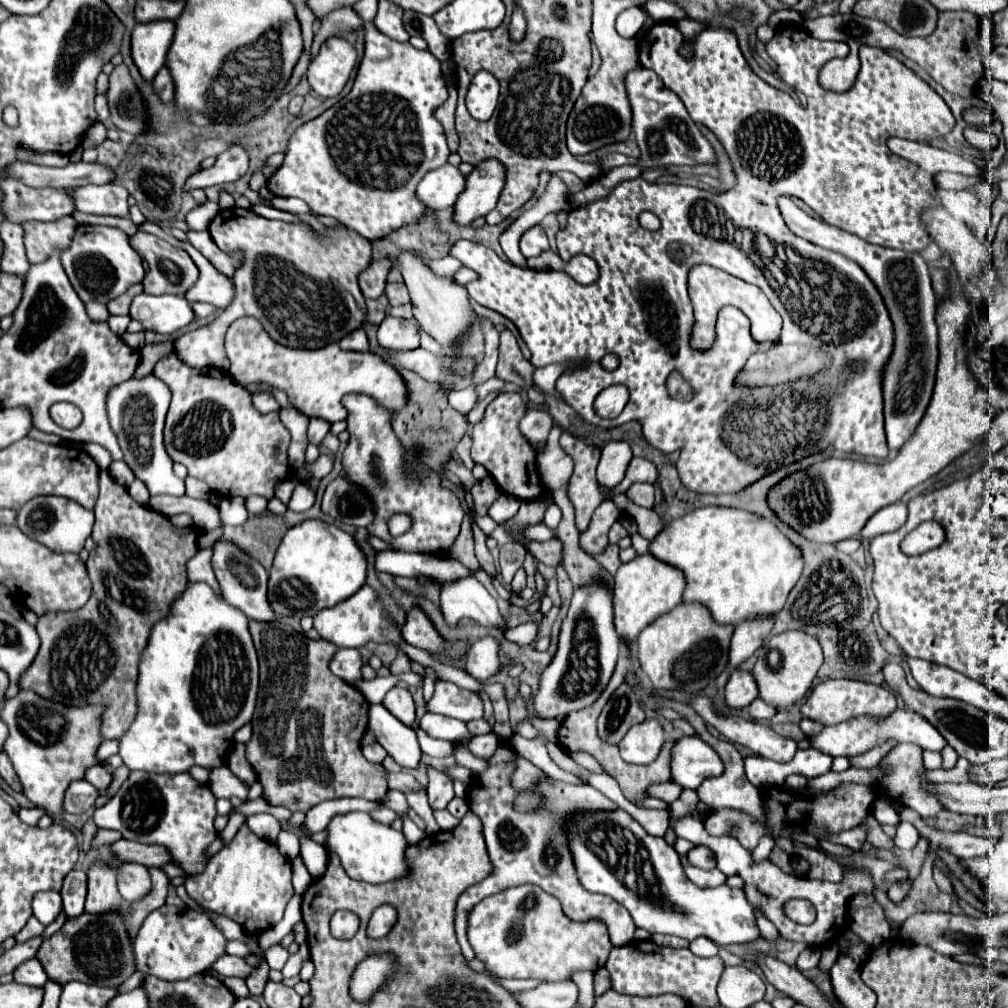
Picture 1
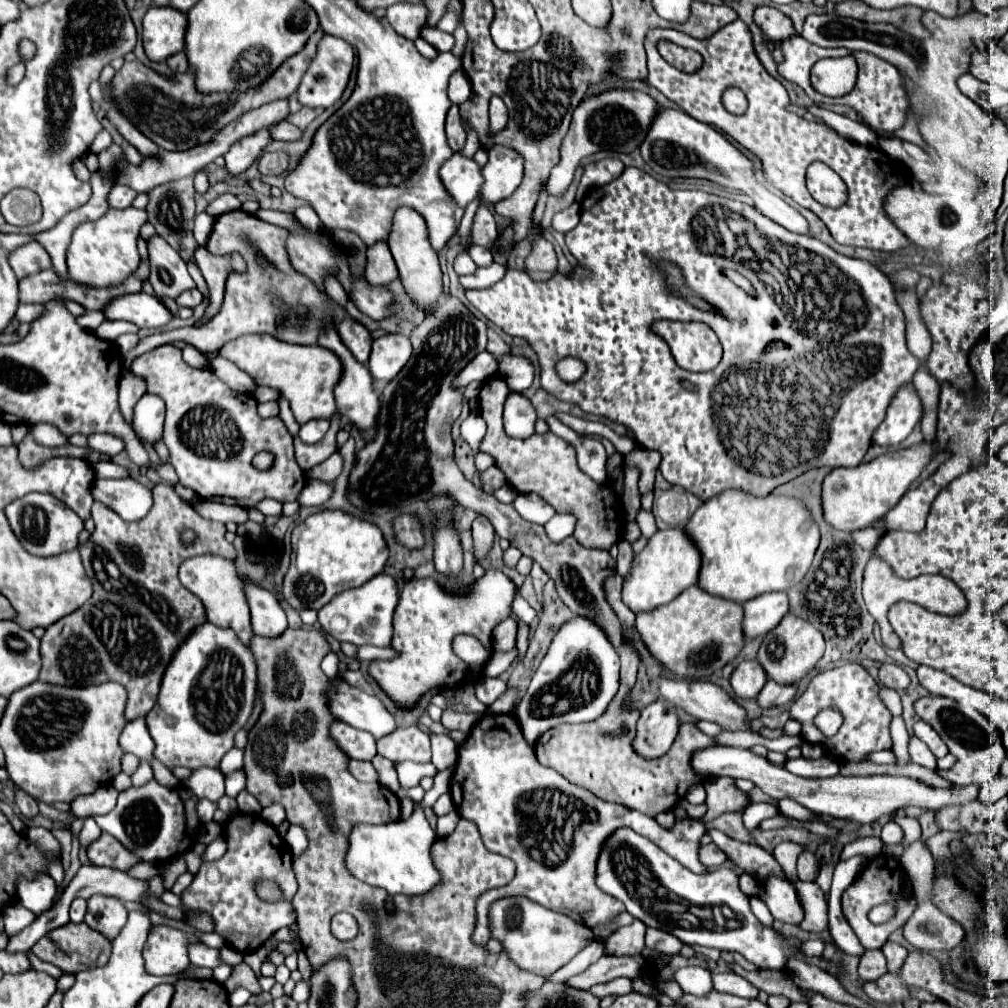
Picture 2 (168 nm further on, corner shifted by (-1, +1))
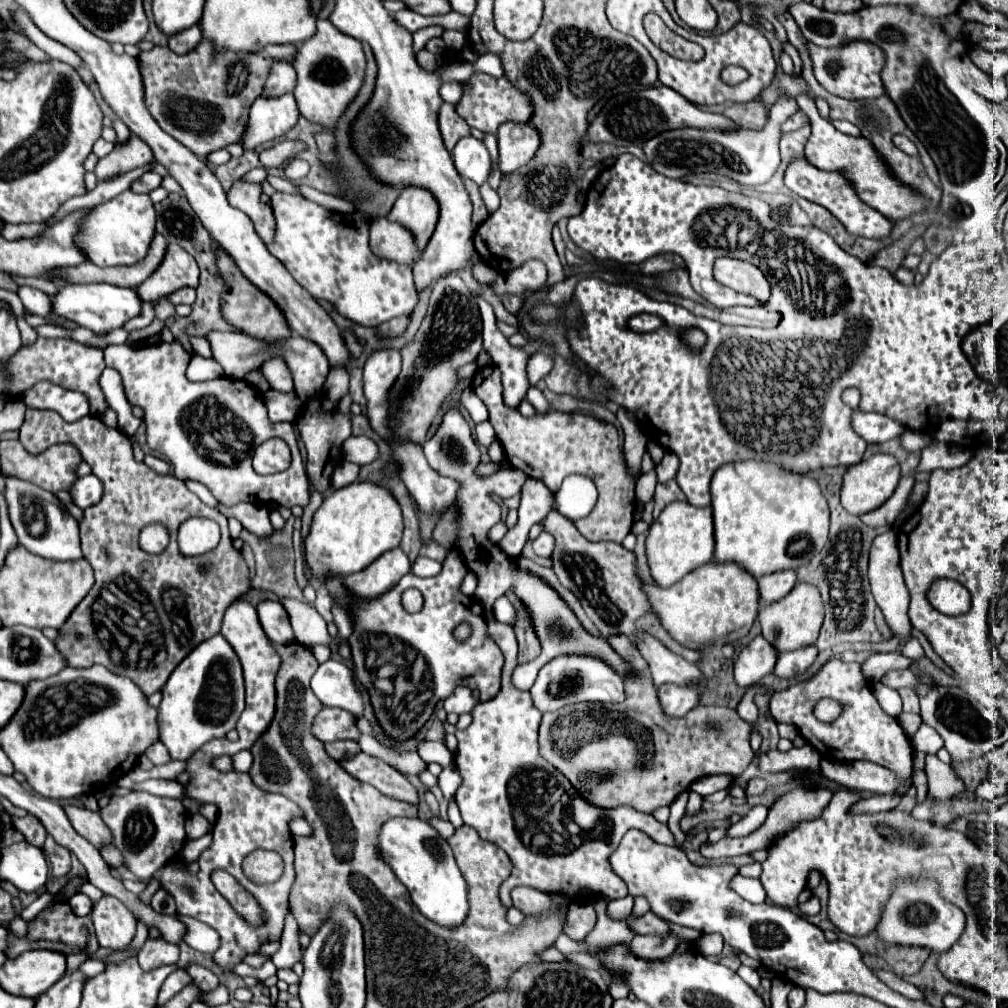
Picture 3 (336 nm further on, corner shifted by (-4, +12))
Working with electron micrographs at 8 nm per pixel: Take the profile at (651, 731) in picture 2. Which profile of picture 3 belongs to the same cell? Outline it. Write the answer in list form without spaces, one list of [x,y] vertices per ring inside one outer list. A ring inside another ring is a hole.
[[[663,684],[659,686],[659,700],[669,716],[685,716],[699,704],[703,688],[695,688],[695,684],[687,684],[687,688],[677,684]]]

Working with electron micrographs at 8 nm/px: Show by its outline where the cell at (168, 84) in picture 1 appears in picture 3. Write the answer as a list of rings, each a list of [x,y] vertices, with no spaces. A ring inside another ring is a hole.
[[[195,24],[195,26],[191,26],[191,28],[187,28],[187,30],[171,36],[171,38],[169,38],[169,48],[171,48],[173,52],[177,52],[177,54],[187,54],[187,52],[193,50],[201,40],[203,40],[201,28]]]

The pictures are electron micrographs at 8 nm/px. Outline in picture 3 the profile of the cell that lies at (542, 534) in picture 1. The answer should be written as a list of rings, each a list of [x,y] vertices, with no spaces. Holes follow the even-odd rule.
[[[567,476],[557,490],[559,512],[571,520],[585,518],[597,502],[597,490],[585,476]]]

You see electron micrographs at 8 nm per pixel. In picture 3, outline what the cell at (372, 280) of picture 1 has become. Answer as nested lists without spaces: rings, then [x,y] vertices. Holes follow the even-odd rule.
[[[387,218],[371,222],[371,250],[379,258],[399,264],[413,264],[419,252],[417,242],[411,240],[411,230],[397,222],[389,222]]]

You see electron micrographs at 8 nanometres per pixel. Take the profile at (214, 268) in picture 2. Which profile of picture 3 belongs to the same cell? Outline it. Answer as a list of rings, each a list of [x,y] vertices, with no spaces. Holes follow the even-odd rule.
[[[157,342],[133,350],[127,344],[109,346],[105,348],[105,364],[121,374],[129,404],[143,408],[147,444],[151,450],[157,450],[169,458],[173,464],[173,474],[179,480],[201,482],[213,496],[217,496],[217,502],[223,506],[235,506],[249,500],[263,504],[277,500],[287,508],[305,508],[309,504],[309,480],[305,476],[305,466],[297,448],[293,426],[289,422],[275,424],[267,418],[267,408],[257,388],[249,386],[245,380],[231,378],[189,382],[185,378],[189,354],[179,342]],[[183,430],[211,430],[201,438],[203,450],[199,450],[199,444],[193,446]],[[267,438],[281,438],[287,442],[293,454],[289,470],[273,476],[255,474],[251,466],[251,452]]]

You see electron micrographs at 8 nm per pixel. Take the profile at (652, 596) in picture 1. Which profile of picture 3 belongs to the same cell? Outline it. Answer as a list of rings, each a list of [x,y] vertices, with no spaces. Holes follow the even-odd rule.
[[[689,502],[667,504],[659,514],[659,518],[651,524],[647,536],[647,558],[655,582],[663,588],[673,586],[697,566],[713,560],[713,552],[715,552],[713,546],[715,546],[713,516],[709,506],[695,508]]]

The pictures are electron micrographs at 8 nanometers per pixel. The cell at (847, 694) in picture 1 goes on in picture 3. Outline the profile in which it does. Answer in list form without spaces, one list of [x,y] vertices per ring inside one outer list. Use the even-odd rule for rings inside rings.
[[[839,660],[827,662],[823,670],[811,680],[797,682],[781,692],[773,692],[769,700],[769,710],[777,722],[797,726],[801,736],[823,758],[835,760],[835,762],[841,762],[841,760],[875,762],[897,776],[897,780],[901,782],[899,792],[897,792],[899,796],[903,796],[909,790],[911,774],[913,774],[913,748],[911,748],[909,736],[903,732],[897,718],[891,718],[889,714],[883,712],[883,708],[879,706],[879,702],[875,700],[871,692],[869,682],[863,678],[857,662],[851,662],[851,664],[845,664]],[[821,698],[833,698],[841,702],[843,712],[847,714],[841,714],[839,718],[835,718],[833,724],[817,720],[813,710]]]

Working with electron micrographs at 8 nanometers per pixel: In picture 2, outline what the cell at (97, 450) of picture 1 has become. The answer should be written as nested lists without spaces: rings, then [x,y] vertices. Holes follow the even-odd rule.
[[[96,433],[96,435],[88,437],[88,443],[90,443],[90,447],[94,447],[96,451],[108,453],[110,457],[122,453],[122,449],[124,449],[124,443],[122,443],[118,437],[106,435],[106,433]]]

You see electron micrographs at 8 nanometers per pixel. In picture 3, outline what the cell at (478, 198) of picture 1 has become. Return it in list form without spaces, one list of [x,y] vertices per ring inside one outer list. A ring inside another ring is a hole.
[[[503,122],[497,130],[499,140],[499,170],[503,174],[515,172],[519,166],[527,164],[539,144],[539,132],[531,122]]]

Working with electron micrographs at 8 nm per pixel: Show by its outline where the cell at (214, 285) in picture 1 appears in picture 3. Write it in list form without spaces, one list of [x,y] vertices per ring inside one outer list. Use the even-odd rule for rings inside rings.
[[[181,288],[175,294],[169,294],[169,300],[177,306],[177,304],[193,304],[195,302],[195,290],[193,288]]]

